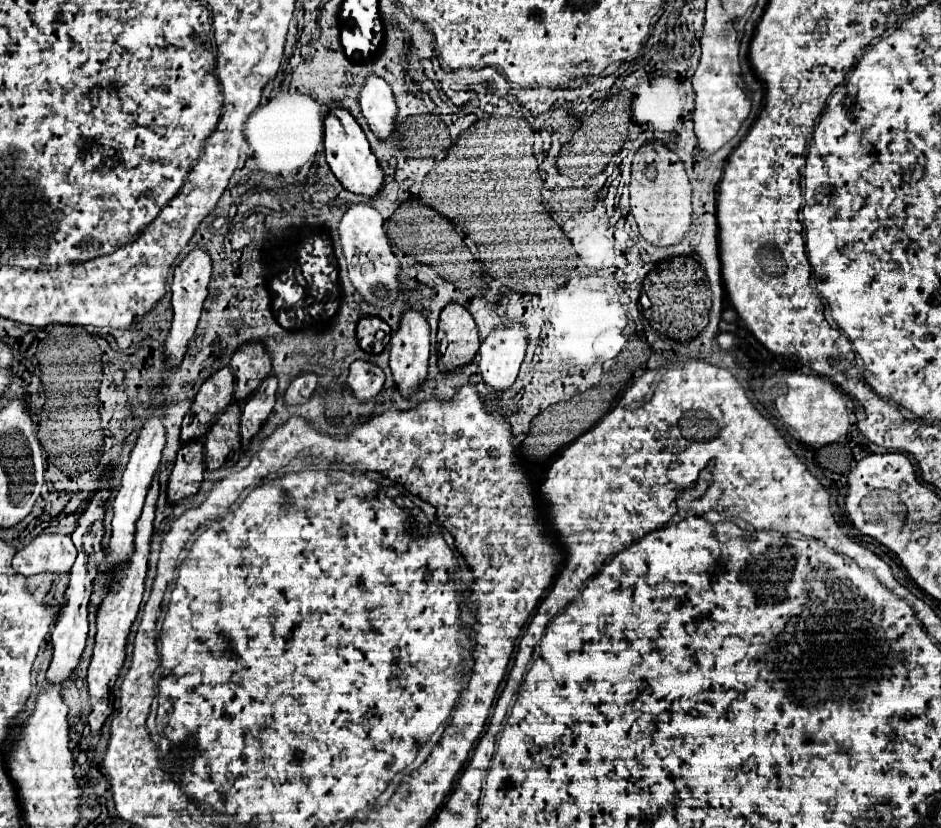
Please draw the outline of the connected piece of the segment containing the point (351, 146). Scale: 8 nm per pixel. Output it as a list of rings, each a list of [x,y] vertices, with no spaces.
[[[335,105],[325,113],[325,153],[331,171],[343,183],[343,187],[363,195],[375,195],[379,191],[383,183],[383,171],[369,149],[369,141],[365,133],[361,131],[353,115],[341,105]]]

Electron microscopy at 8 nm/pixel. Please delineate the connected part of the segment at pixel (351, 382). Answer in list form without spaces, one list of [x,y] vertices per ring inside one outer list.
[[[353,361],[349,367],[349,377],[347,377],[347,387],[353,389],[353,393],[361,401],[369,401],[375,397],[385,381],[385,373],[379,365],[373,365],[369,361]]]

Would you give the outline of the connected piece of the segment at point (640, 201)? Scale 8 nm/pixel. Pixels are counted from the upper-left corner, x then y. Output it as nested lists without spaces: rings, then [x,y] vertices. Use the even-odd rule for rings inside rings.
[[[647,141],[635,153],[631,165],[631,213],[641,235],[653,245],[673,245],[683,239],[691,225],[691,183],[683,161],[663,141]],[[647,167],[655,167],[655,179],[647,177]]]

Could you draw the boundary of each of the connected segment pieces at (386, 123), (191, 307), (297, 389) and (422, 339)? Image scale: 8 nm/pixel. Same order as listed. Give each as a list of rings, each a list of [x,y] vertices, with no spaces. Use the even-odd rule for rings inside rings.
[[[369,73],[363,81],[359,105],[371,131],[377,137],[389,137],[395,127],[397,107],[395,107],[391,87],[375,73]]]
[[[197,245],[193,251],[189,251],[189,255],[179,263],[179,267],[173,273],[171,291],[173,291],[173,313],[175,313],[175,317],[173,317],[171,333],[169,333],[167,343],[165,343],[165,357],[171,361],[171,365],[181,363],[181,359],[183,359],[183,355],[187,351],[189,339],[195,333],[203,303],[205,303],[205,299],[209,295],[207,285],[209,285],[209,279],[211,279],[211,271],[213,271],[213,263],[211,263],[209,253],[205,251],[203,245]]]
[[[305,371],[303,375],[297,375],[289,383],[283,399],[289,405],[299,405],[299,403],[305,403],[315,389],[317,389],[317,375],[311,373],[311,371]]]
[[[415,307],[405,309],[399,321],[399,329],[391,335],[391,361],[389,367],[393,371],[393,379],[399,387],[399,391],[407,397],[411,395],[427,375],[427,361],[429,361],[429,323],[423,313],[419,313]]]

